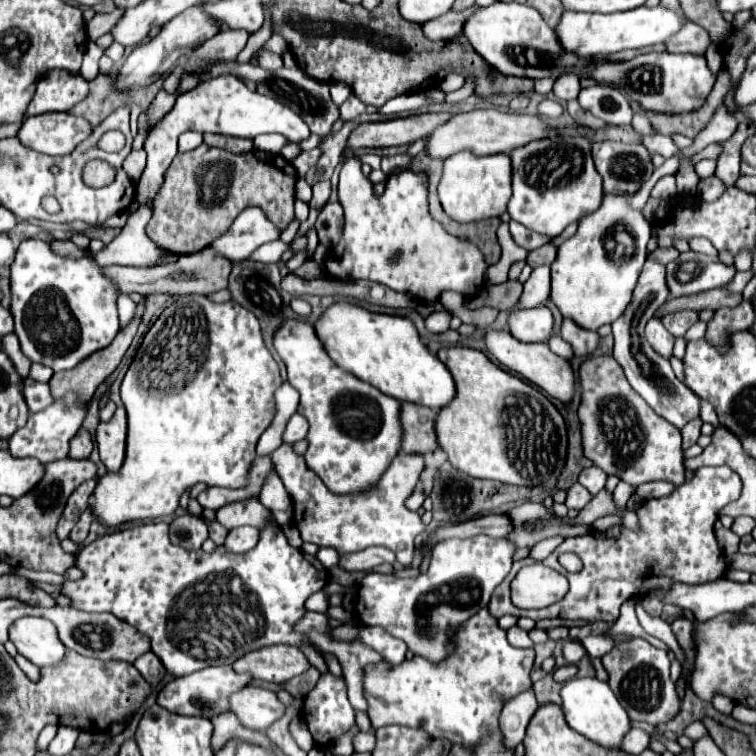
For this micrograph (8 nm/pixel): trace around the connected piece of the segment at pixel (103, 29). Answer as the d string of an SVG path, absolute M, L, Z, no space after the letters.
M117 8L111 13L96 13L91 21L86 24L89 41L95 42L99 37L108 33L124 12L124 9Z

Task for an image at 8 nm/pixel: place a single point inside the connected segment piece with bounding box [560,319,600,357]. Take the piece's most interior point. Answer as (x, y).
(583, 342)

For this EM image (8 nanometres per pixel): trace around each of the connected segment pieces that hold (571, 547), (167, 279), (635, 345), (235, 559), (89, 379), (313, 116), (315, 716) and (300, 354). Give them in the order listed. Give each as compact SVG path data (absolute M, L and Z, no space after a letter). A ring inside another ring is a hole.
M726 465L722 467L702 467L694 473L694 477L676 487L670 495L660 499L646 499L640 503L638 529L626 529L624 525L614 525L608 531L592 531L584 537L564 539L564 543L544 559L546 567L562 573L570 589L558 603L544 609L518 609L510 601L510 581L516 577L520 567L530 565L532 559L520 559L513 563L506 579L496 587L490 599L490 613L494 617L516 615L530 617L534 621L540 619L568 619L568 621L606 621L614 623L618 619L620 607L626 599L638 595L646 595L650 591L664 591L668 583L708 583L724 577L728 565L724 553L718 547L714 535L714 521L718 519L716 511L724 505L736 501L742 491L740 477ZM576 553L582 561L582 571L568 573L560 563L558 555Z
M204 249L194 255L180 255L180 259L172 265L160 267L104 267L108 279L116 279L120 283L120 293L140 293L140 295L154 295L154 293L172 293L172 295L190 295L190 293L214 293L228 287L228 275L232 271L232 261L216 255L212 249Z
M648 257L646 265L640 273L638 285L634 289L632 301L626 307L626 311L612 323L612 333L614 333L614 359L620 363L620 367L626 373L628 383L640 393L640 397L666 421L670 421L672 425L676 425L678 429L682 429L690 419L700 415L700 405L698 405L698 397L694 395L694 391L690 391L684 383L678 381L678 377L674 375L670 361L662 359L660 355L656 355L656 351L648 345L648 341L644 339L644 327L648 323L648 319L654 315L654 311L658 307L662 307L666 301L670 299L668 295L668 285L664 283L664 265L658 263L656 259Z
M152 521L98 537L78 553L76 567L84 573L82 579L64 581L60 591L70 599L70 605L88 613L112 613L148 635L152 639L152 651L160 657L166 671L176 677L208 665L234 663L248 651L268 645L312 645L298 631L292 631L292 627L304 617L306 599L328 583L328 571L320 561L304 555L302 549L290 547L278 527L262 529L260 543L252 551L232 555L226 547L212 553L184 551L170 543L164 521Z
M142 299L142 301L136 305L136 319L132 319L132 323L128 323L128 327L120 329L118 335L116 335L116 339L114 339L108 347L104 347L104 351L96 351L96 355L84 359L84 363L78 363L72 371L54 373L52 379L50 379L50 389L52 389L54 397L62 397L66 391L76 391L82 399L90 399L90 397L94 395L94 391L98 389L98 385L104 383L104 381L108 379L108 375L120 365L124 353L128 351L128 347L130 347L130 343L132 343L132 339L134 339L134 335L136 335L136 331L138 331L138 325L140 325L140 321L142 321L144 309L146 309L146 299Z
M230 61L230 63L216 63L216 65L212 65L206 77L218 77L218 73L224 73L224 71L236 71L238 77L248 77L248 79L256 81L258 93L262 93L266 97L272 97L272 99L284 103L286 107L290 107L292 111L296 111L306 121L306 125L310 127L312 133L316 133L320 137L330 135L332 125L338 119L338 107L330 99L328 85L320 83L320 81L308 77L308 75L304 75L304 71L300 71L300 67L294 67L294 69L282 67L280 71L264 71L262 67L252 67L250 63L240 65L238 61Z
M332 673L320 677L318 685L306 695L302 711L318 747L336 741L354 725L354 709L346 701L346 683Z
M288 319L284 327L274 331L272 343L280 359L286 363L290 385L300 393L298 413L304 415L310 425L306 435L306 465L332 493L368 491L400 451L400 403L376 387L360 381L352 373L340 369L324 351L310 323Z

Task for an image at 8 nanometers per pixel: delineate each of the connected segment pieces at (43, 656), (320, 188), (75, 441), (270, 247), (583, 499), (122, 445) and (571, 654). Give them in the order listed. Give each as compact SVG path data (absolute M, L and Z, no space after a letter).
M22 617L8 629L10 641L16 645L18 653L32 661L36 667L56 665L66 653L66 647L56 635L56 627L48 619Z
M318 181L318 183L312 187L312 191L314 191L314 197L312 197L312 201L310 201L310 207L322 207L322 205L326 205L326 203L328 203L328 197L330 197L330 193L332 193L330 181Z
M80 429L72 439L70 439L70 453L68 457L70 459L88 459L90 453L94 449L94 443L92 443L92 437L86 429Z
M272 241L272 243L266 243L260 249L256 249L250 259L262 261L262 263L272 263L272 261L276 263L276 261L280 261L282 253L288 251L288 249L290 249L288 243L284 243L284 241Z
M574 483L566 495L566 507L568 509L582 509L590 499L592 499L592 495L580 483Z
M118 407L110 421L100 421L96 429L100 459L108 471L118 471L126 451L126 409Z
M566 641L562 647L562 655L568 663L578 663L582 657L586 657L586 649L578 641Z

